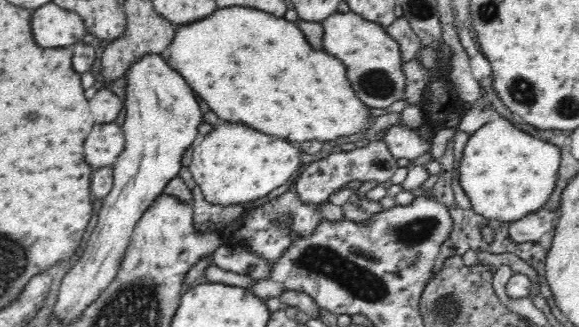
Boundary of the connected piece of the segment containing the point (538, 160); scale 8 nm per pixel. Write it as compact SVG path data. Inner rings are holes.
M501 116L469 134L456 168L457 180L461 189L469 197L474 213L487 219L509 223L545 206L545 201L551 195L557 179L559 155L561 155L559 147L526 133Z

